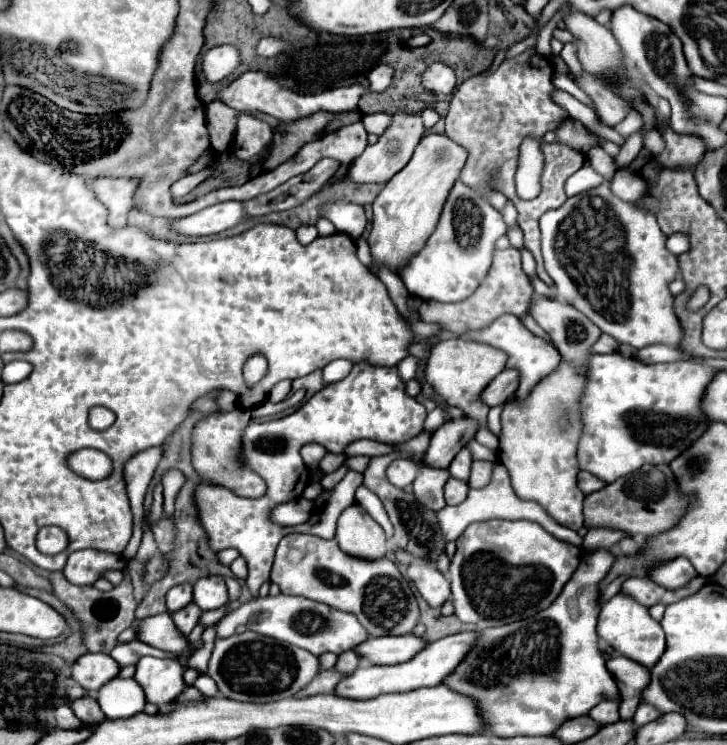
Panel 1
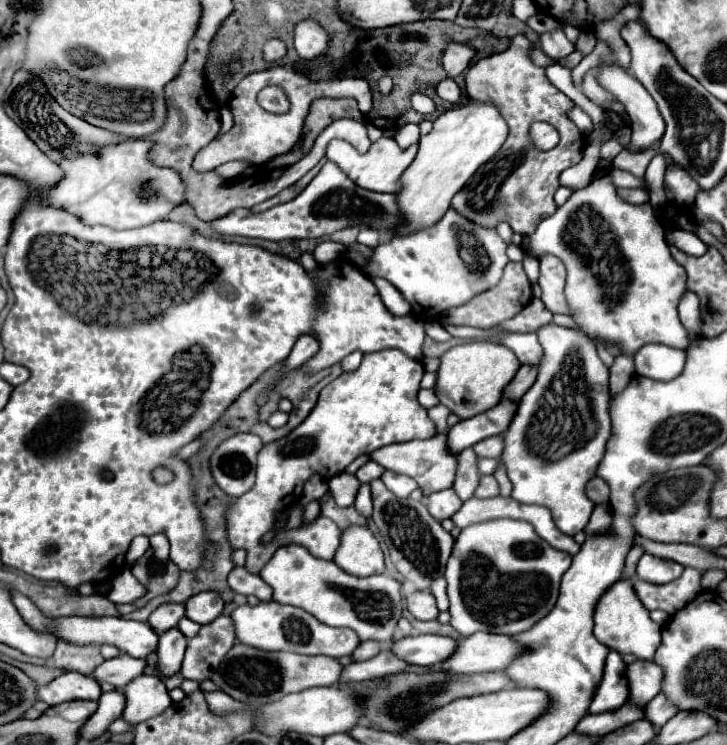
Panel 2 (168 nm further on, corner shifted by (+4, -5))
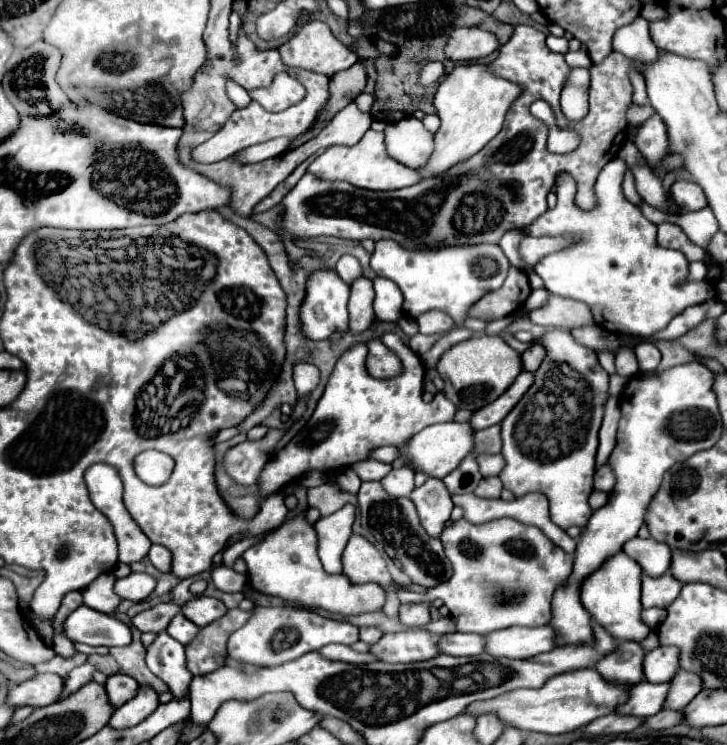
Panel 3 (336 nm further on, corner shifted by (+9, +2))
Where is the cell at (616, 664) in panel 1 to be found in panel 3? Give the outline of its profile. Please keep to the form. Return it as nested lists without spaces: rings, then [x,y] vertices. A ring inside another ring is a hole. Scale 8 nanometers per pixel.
[[[656,647],[644,657],[644,679],[648,683],[668,683],[678,671],[678,649]]]

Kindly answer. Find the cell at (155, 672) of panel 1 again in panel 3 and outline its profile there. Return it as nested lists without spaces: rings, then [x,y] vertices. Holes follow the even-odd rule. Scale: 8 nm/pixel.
[[[140,685],[134,699],[124,703],[116,713],[110,717],[110,727],[114,729],[126,729],[138,725],[142,719],[146,719],[154,709],[160,705],[158,693],[150,685]]]

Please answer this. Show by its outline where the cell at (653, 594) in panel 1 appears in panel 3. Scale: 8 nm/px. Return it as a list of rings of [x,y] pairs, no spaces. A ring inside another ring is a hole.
[[[670,573],[662,577],[642,577],[642,607],[668,607],[680,593],[682,583]]]

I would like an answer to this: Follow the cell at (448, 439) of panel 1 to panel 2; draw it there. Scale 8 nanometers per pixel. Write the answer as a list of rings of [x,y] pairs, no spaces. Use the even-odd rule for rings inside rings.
[[[503,398],[495,408],[475,416],[461,420],[453,428],[449,428],[449,450],[461,452],[465,448],[471,448],[473,444],[481,442],[483,438],[491,438],[497,434],[503,434],[509,428],[511,418],[515,416],[517,402]]]

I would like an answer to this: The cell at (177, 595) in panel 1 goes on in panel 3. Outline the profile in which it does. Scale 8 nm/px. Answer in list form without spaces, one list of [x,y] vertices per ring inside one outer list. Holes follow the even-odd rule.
[[[162,603],[162,605],[154,605],[142,613],[138,613],[132,619],[132,625],[140,631],[150,631],[150,633],[162,633],[166,631],[168,623],[172,621],[174,615],[180,613],[180,607],[170,605],[170,603]]]

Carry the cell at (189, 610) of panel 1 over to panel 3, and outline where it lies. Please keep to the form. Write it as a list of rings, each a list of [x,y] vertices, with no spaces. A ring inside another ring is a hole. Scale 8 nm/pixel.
[[[166,631],[158,635],[148,647],[146,665],[170,687],[174,697],[188,693],[192,675],[184,661],[184,645],[180,641],[174,641],[174,637],[170,637]]]

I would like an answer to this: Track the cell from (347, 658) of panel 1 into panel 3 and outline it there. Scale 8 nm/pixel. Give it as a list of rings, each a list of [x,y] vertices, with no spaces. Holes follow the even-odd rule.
[[[360,627],[360,641],[374,645],[380,637],[382,637],[382,633],[376,627]]]

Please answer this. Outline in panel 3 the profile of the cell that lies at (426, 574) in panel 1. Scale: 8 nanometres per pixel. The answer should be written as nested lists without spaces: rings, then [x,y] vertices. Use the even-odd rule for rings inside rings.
[[[404,603],[400,607],[400,623],[408,627],[420,627],[430,621],[430,605],[428,603]]]

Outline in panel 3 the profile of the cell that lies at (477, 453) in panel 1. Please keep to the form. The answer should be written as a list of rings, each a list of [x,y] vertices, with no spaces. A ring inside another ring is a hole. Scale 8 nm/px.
[[[478,455],[476,459],[478,459],[478,465],[480,465],[482,477],[498,475],[504,467],[504,457],[502,455]]]

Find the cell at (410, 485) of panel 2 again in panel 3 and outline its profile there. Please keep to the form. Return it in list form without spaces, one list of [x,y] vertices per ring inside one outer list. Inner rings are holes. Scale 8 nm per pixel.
[[[408,467],[392,469],[380,483],[394,497],[408,497],[414,491],[414,471]]]

